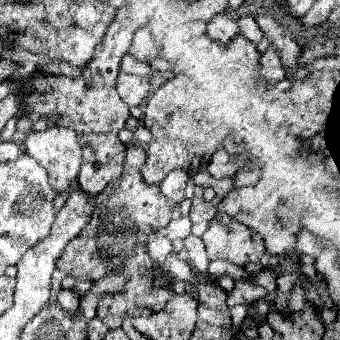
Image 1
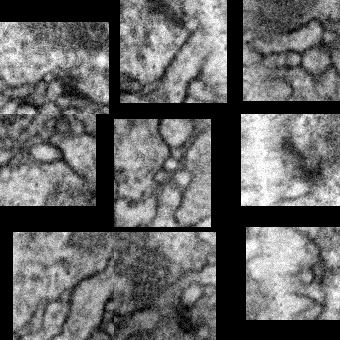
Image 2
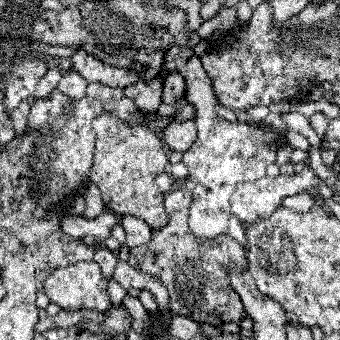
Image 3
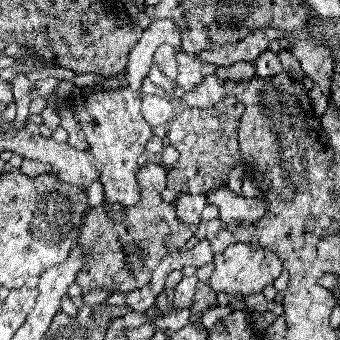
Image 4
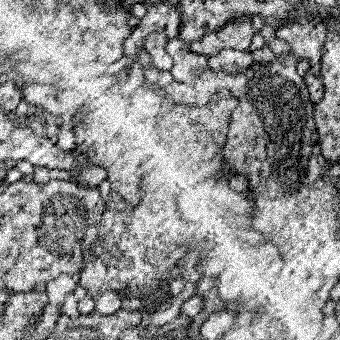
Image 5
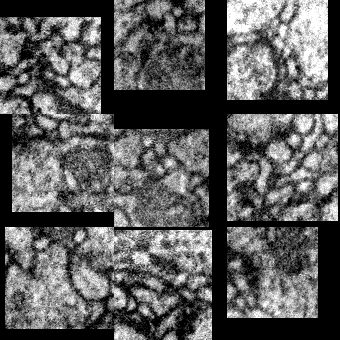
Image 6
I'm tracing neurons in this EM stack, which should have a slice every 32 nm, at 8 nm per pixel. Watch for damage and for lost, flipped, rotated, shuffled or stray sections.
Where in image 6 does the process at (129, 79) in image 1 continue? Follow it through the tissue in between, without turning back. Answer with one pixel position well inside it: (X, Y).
(45, 104)

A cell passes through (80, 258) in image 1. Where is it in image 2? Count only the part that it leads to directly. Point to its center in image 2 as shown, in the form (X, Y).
(151, 260)

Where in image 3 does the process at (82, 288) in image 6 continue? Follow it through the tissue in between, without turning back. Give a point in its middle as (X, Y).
(138, 233)

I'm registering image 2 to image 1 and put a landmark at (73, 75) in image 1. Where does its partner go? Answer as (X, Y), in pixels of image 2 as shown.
(140, 95)

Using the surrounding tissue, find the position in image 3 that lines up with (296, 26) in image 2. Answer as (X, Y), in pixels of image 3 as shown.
(97, 57)

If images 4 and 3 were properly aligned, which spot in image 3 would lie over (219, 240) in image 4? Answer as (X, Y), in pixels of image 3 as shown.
(107, 260)

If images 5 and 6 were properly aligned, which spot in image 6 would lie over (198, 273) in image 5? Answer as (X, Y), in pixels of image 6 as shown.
(316, 127)

